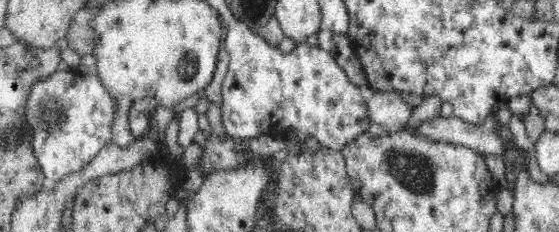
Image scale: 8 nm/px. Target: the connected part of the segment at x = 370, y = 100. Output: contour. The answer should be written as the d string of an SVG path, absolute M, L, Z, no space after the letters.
M374 90L367 92L366 97L370 123L380 123L388 129L405 126L415 108L402 101L400 94L394 92L377 93Z

